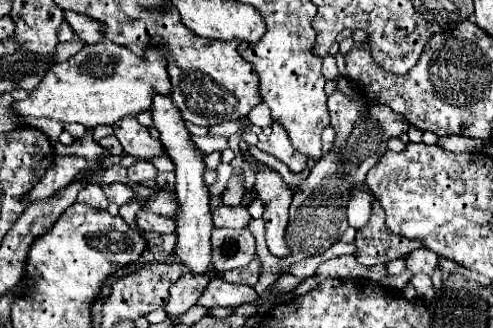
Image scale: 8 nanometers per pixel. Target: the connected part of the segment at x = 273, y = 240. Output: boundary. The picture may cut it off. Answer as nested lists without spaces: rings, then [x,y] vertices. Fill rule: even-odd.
[[[260,165],[260,169],[252,169],[256,175],[254,191],[264,203],[264,221],[266,221],[266,243],[272,255],[284,257],[288,255],[288,247],[284,241],[284,229],[288,225],[288,207],[292,203],[292,191],[282,181],[280,173]]]

